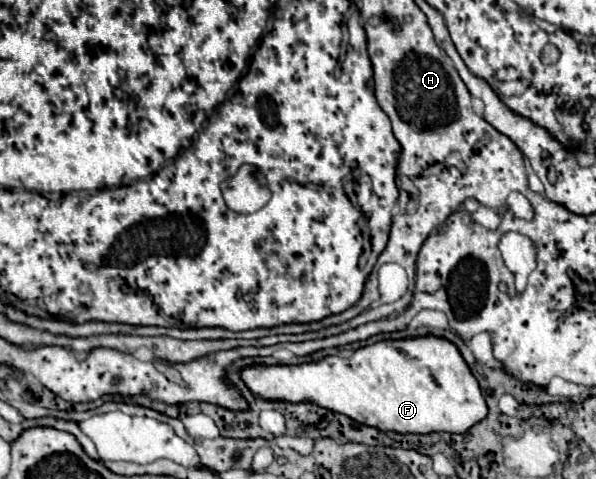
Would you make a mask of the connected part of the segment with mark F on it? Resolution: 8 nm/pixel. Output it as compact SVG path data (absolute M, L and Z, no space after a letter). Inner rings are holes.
M435 335L377 341L359 347L351 357L329 355L301 365L251 365L241 369L241 379L257 399L313 403L381 431L465 433L487 417L487 403L463 355L451 341Z

